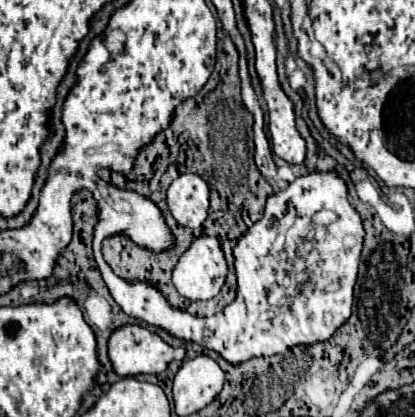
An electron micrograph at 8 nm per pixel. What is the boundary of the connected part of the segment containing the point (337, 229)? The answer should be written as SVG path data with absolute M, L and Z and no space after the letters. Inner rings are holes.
M313 172L313 174L301 176L297 182L299 182L297 188L289 188L279 192L279 194L269 196L262 221L255 222L240 237L233 249L238 287L236 298L210 318L197 318L197 316L185 314L181 310L173 310L167 304L165 296L157 294L157 290L153 290L153 286L149 286L147 282L137 282L137 286L129 286L129 282L115 276L113 270L109 268L109 264L103 260L101 240L107 238L109 234L129 234L129 238L133 238L133 242L139 242L141 246L147 246L149 250L171 248L175 240L173 240L171 230L167 228L167 224L163 220L163 214L155 208L155 216L145 216L145 222L117 220L115 212L111 208L113 204L97 204L97 224L95 224L95 232L93 232L93 254L95 254L95 262L101 270L101 276L107 284L111 296L115 298L115 302L121 306L121 310L127 316L133 316L141 322L147 322L149 326L157 326L183 342L193 342L193 344L199 344L203 348L215 350L229 364L241 364L241 362L247 362L249 358L255 358L255 356L275 356L275 354L287 352L293 346L309 346L309 344L329 340L351 316L353 286L357 282L361 242L363 242L365 230L363 230L363 224L361 224L357 210L347 200L347 186L337 172L325 172L325 174ZM281 200L285 204L293 204L297 210L295 222L289 226L289 230L285 230L285 234L281 234L281 214L285 214L285 206L281 206ZM301 290L303 290L303 304L295 304L295 308L291 308L291 304L297 300Z

